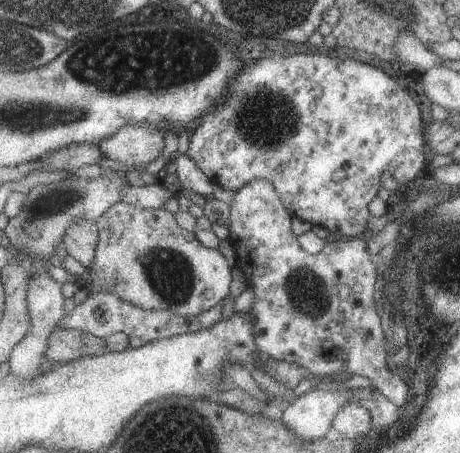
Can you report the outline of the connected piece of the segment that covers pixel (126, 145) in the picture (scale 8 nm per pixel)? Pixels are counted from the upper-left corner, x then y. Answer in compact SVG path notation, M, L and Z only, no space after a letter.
M124 126L114 136L98 142L105 158L126 163L130 168L140 164L152 164L162 158L166 148L166 136L158 128L150 126Z

